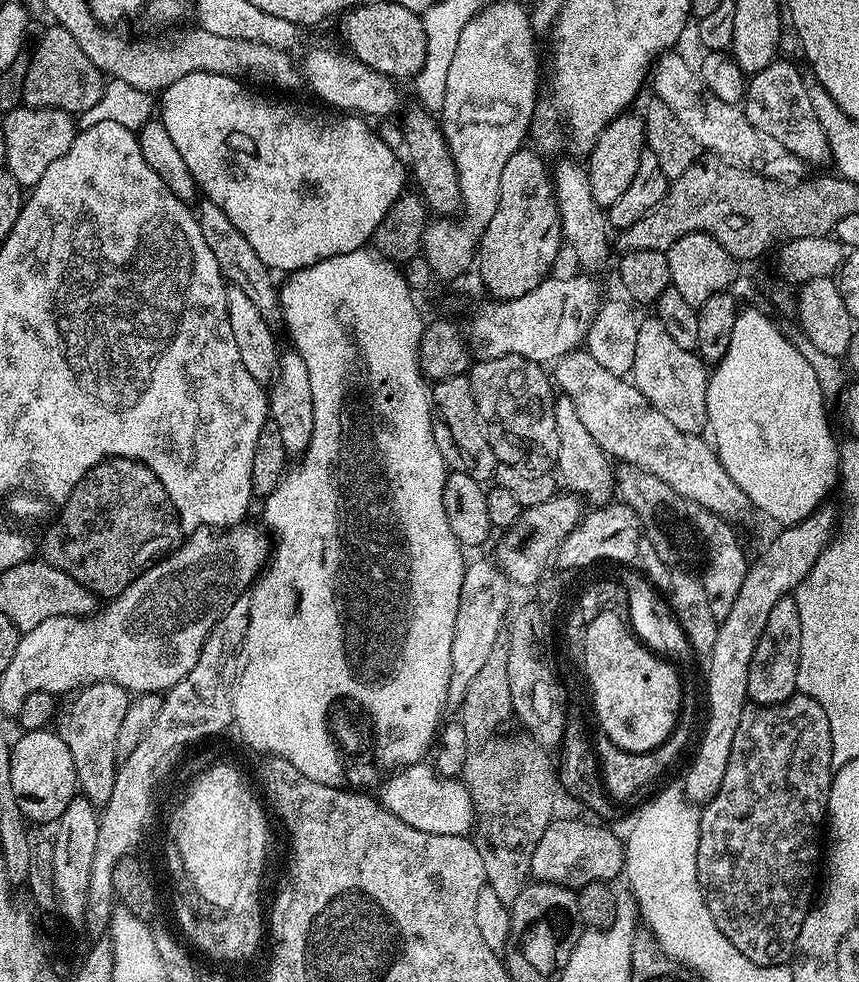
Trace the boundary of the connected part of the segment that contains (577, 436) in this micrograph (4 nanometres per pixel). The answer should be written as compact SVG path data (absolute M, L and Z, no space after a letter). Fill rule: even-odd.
M563 394L556 396L554 406L554 420L558 426L558 458L555 471L558 480L564 484L569 493L574 496L589 500L589 505L603 506L613 499L616 486L616 474L614 464L610 457L594 442L593 436L586 430L586 425L578 419L578 410L574 410L574 402ZM588 499L588 500L587 500Z

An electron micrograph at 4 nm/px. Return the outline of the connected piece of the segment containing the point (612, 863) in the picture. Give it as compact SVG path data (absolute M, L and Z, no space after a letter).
M555 819L546 826L538 854L532 859L532 876L537 881L560 884L573 890L585 888L590 882L615 881L615 876L625 871L625 845L621 837L608 829L611 827L572 819Z

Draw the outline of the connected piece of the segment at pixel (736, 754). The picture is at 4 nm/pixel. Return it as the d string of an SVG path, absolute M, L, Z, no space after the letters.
M799 694L790 697L781 704L758 704L745 707L742 718L738 722L738 730L734 730L734 742L730 746L730 762L726 762L726 774L722 774L722 786L718 786L718 794L703 805L700 813L700 833L698 834L697 878L704 895L704 904L710 910L718 930L730 938L750 962L762 966L775 964L787 965L796 955L798 934L802 930L802 922L813 907L812 887L816 884L816 863L822 860L822 829L828 814L828 792L832 789L834 765L832 762L832 739L830 738L830 722L826 718L826 710L814 702L814 698Z

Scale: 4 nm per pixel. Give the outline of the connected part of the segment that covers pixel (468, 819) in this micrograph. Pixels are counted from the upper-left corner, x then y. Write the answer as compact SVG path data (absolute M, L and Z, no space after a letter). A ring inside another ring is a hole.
M428 762L409 764L401 767L384 784L384 789L378 792L380 805L390 814L402 818L406 826L414 826L414 830L426 830L426 834L450 834L451 836L468 836L473 831L476 819L476 807L472 804L472 795L463 779L442 776Z

